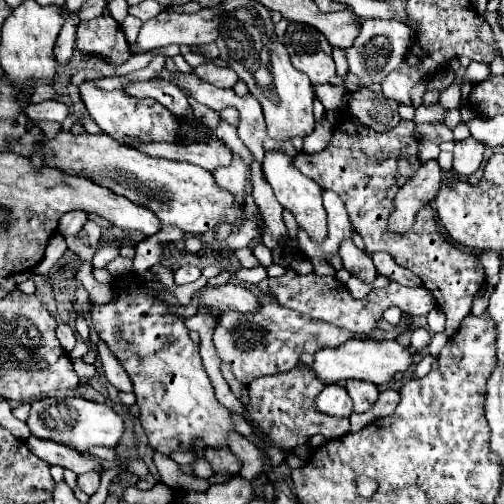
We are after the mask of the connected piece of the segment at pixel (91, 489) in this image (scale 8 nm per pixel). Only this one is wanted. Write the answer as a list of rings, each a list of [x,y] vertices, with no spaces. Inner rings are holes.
[[[90,471],[90,473],[82,473],[78,475],[78,487],[86,493],[86,495],[94,495],[96,489],[100,485],[100,473],[98,471]]]

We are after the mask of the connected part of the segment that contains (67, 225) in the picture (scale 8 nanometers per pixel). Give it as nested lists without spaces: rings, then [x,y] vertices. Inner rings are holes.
[[[70,211],[70,213],[66,213],[66,215],[60,217],[58,231],[62,235],[76,235],[86,221],[88,221],[88,215],[84,211]]]

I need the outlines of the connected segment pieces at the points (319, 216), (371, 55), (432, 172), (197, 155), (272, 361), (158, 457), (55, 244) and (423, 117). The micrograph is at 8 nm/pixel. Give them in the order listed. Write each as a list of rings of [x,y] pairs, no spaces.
[[[276,149],[276,151],[266,151],[264,161],[262,161],[264,177],[272,185],[276,199],[282,203],[282,207],[290,209],[298,221],[300,227],[306,229],[306,233],[314,241],[322,241],[326,237],[326,211],[322,207],[322,187],[314,183],[310,177],[302,175],[298,169],[294,169],[294,161],[288,153]]]
[[[384,19],[362,21],[362,29],[360,29],[358,39],[354,41],[352,47],[346,49],[346,59],[348,59],[350,73],[354,73],[360,79],[362,87],[380,85],[382,79],[390,71],[396,71],[404,63],[406,53],[408,53],[410,43],[412,43],[412,37],[414,37],[412,29],[406,23],[396,21],[396,19],[392,19],[392,21],[384,21]]]
[[[428,161],[396,193],[394,209],[388,217],[388,231],[394,235],[406,235],[412,229],[420,207],[428,205],[438,189],[440,165],[438,161]]]
[[[210,141],[210,143],[128,143],[130,147],[144,151],[152,157],[166,157],[166,159],[184,159],[188,163],[196,163],[208,171],[214,171],[216,167],[228,165],[232,161],[230,149],[222,141]]]
[[[276,301],[262,303],[260,309],[254,313],[238,313],[238,311],[220,313],[212,337],[220,361],[228,363],[236,379],[244,385],[248,385],[256,377],[292,371],[298,365],[298,357],[302,351],[316,353],[322,347],[338,347],[348,339],[352,339],[350,331],[338,329],[324,321],[310,319],[298,311],[282,307]]]
[[[158,451],[154,453],[154,465],[158,467],[160,481],[174,490],[206,491],[210,487],[208,480],[184,474],[168,455],[162,455]]]
[[[55,233],[48,241],[43,260],[33,269],[33,272],[38,275],[48,274],[67,250],[68,246],[65,239]]]
[[[420,105],[416,109],[416,117],[414,117],[414,123],[436,123],[436,121],[442,121],[444,119],[444,109],[438,107],[438,105],[432,105],[432,107],[426,107],[426,105]]]

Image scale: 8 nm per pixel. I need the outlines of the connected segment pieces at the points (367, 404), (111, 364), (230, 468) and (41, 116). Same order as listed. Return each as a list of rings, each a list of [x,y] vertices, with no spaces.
[[[348,381],[346,389],[354,401],[356,413],[370,411],[378,399],[378,387],[374,383],[368,383],[368,381]]]
[[[104,342],[96,345],[97,353],[103,357],[103,372],[106,379],[120,391],[132,391],[132,383],[116,357]]]
[[[204,449],[204,459],[212,465],[214,473],[238,475],[242,467],[230,449]]]
[[[42,101],[42,103],[30,103],[24,107],[26,117],[32,121],[56,121],[62,123],[68,117],[68,107],[60,101]]]

